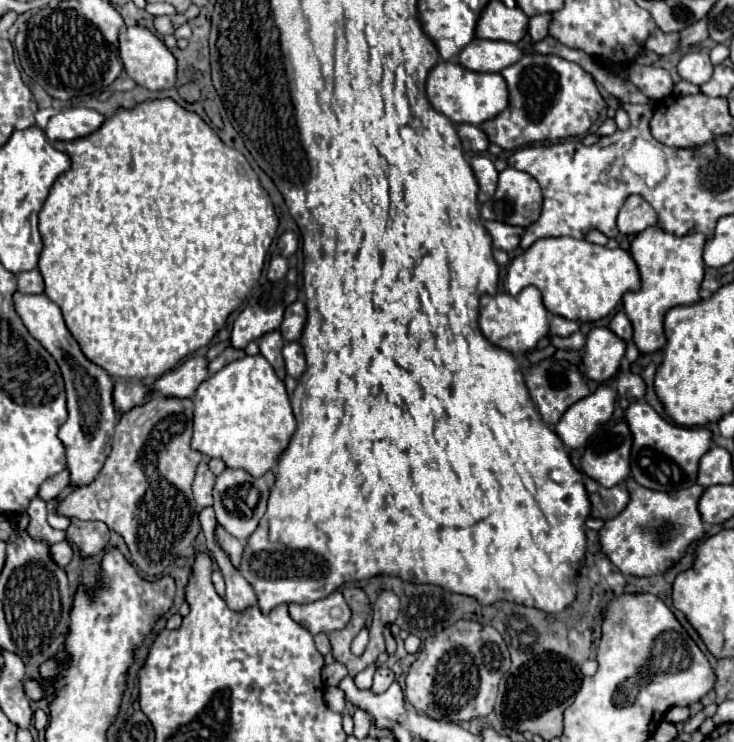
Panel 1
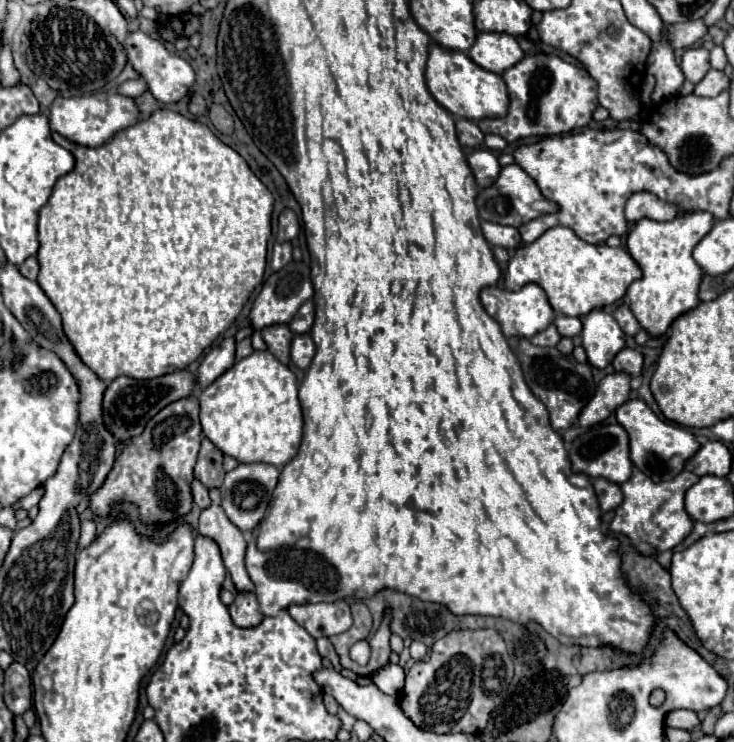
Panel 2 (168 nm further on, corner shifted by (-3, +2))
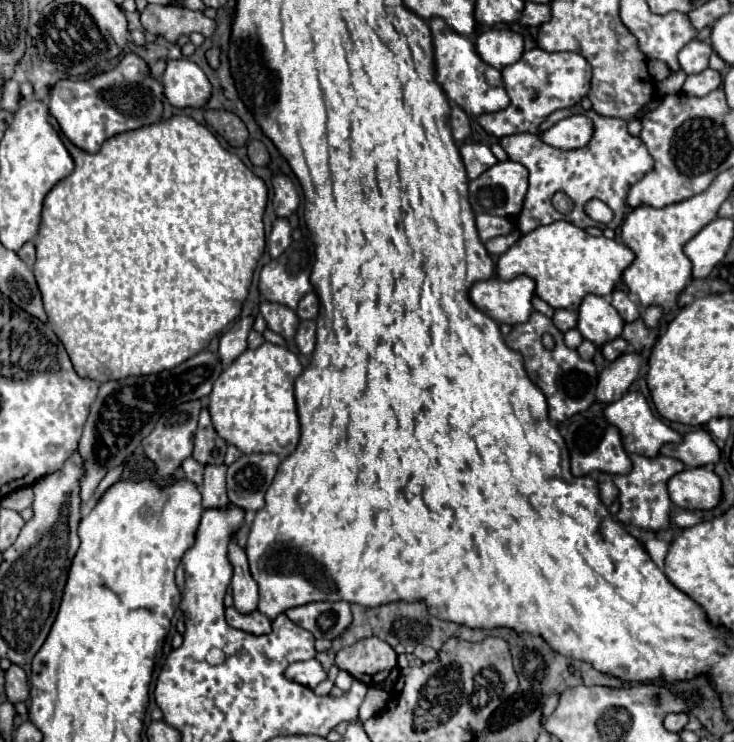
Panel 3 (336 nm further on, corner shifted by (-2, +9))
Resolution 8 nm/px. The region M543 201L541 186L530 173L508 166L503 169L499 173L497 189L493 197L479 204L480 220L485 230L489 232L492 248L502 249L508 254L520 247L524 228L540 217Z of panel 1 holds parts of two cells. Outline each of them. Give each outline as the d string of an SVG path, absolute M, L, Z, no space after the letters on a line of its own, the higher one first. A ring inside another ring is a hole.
M507 166L499 173L497 189L493 197L479 204L480 220L499 221L507 225L527 228L540 217L543 201L541 186L530 173Z
M482 220L485 230L489 232L492 240L492 248L502 249L507 254L520 247L520 240L524 228L507 225L499 221Z

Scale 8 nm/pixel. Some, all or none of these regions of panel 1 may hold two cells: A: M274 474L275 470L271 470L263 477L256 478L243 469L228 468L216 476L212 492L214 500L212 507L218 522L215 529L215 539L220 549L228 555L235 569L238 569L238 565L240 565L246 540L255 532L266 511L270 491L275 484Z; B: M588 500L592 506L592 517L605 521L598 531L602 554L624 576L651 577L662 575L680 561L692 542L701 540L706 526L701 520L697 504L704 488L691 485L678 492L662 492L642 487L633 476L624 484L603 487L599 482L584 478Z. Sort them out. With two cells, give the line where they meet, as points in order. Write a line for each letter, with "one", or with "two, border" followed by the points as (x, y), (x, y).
A: two, border (218, 524), (231, 534), (244, 543)
B: two, border (624, 484), (629, 497), (628, 502), (615, 516), (605, 521)

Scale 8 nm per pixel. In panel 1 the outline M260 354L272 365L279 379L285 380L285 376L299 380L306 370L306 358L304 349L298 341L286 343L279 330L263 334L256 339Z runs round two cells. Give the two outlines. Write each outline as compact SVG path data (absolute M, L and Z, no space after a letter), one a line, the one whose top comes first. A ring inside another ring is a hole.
M276 330L265 333L261 338L256 339L256 343L260 349L260 354L263 355L263 357L269 361L269 364L272 365L272 369L274 369L277 377L285 380L287 374L282 350L286 345L286 342L281 336L281 332Z
M298 341L286 343L283 347L282 355L284 358L286 374L299 380L306 370L306 358L304 349Z

